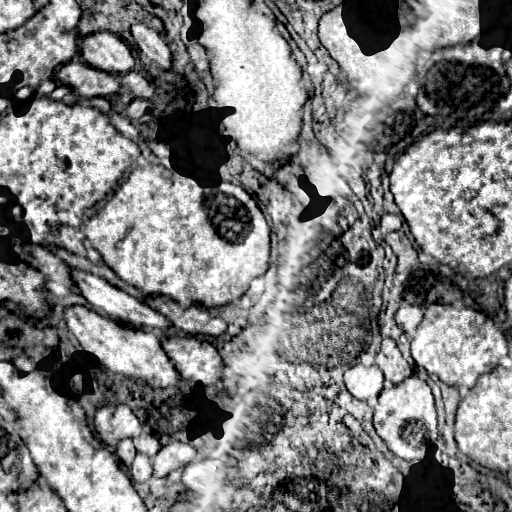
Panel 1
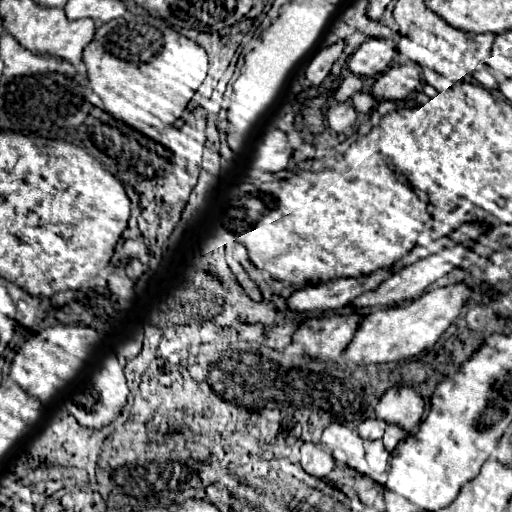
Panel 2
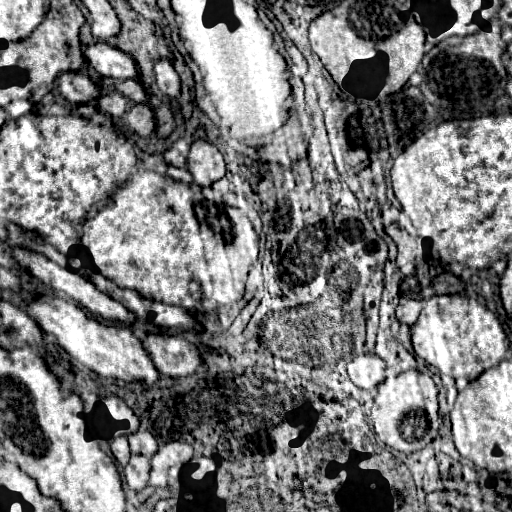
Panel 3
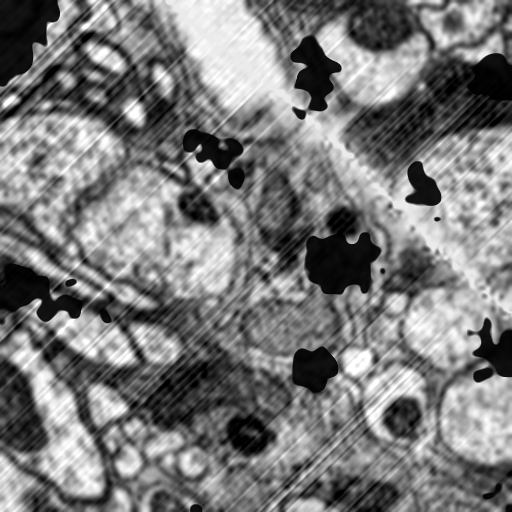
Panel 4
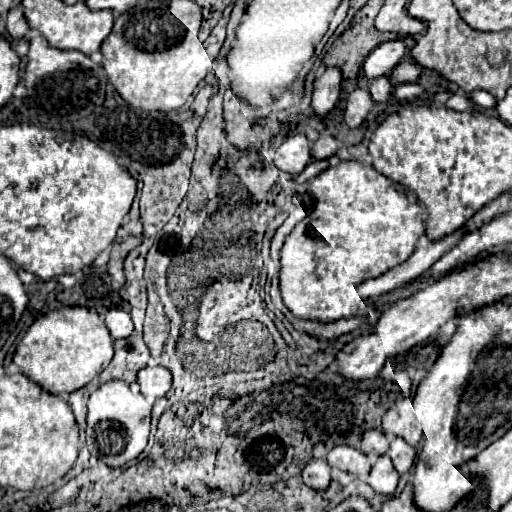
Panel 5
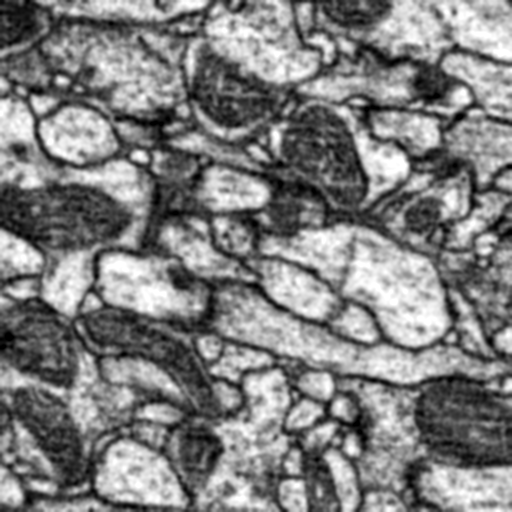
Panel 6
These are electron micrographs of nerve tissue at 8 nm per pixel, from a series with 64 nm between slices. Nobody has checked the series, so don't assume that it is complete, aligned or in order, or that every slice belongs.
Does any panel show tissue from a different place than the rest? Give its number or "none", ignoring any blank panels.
6

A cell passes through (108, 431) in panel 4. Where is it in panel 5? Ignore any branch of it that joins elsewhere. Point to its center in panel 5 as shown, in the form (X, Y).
(403, 454)

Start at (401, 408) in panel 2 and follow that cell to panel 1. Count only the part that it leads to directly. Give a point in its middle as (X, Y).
(112, 422)

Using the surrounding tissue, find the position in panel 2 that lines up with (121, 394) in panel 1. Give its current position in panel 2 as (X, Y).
(395, 382)

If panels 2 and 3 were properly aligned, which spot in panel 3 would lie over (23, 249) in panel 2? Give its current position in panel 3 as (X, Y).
(491, 226)

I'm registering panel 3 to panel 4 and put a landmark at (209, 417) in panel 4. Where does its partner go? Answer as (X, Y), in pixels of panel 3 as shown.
(218, 425)

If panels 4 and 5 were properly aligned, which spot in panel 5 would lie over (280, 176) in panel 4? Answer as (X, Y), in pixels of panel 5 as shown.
(231, 196)

